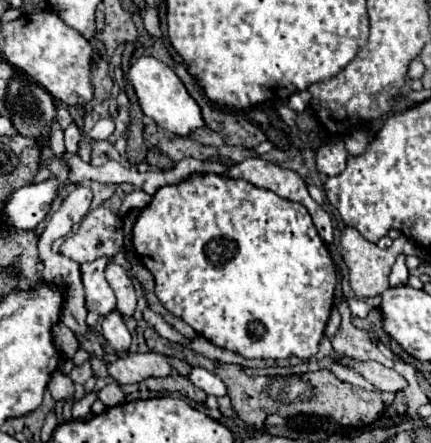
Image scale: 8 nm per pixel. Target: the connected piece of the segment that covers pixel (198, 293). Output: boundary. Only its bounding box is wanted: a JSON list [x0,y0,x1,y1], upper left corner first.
[132,173,336,359]

